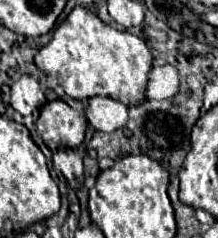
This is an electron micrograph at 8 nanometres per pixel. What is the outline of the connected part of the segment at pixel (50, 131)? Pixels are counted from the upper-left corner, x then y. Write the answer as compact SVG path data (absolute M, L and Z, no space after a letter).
M54 100L41 108L36 132L39 139L35 143L47 160L51 161L58 149L78 148L82 144L86 118L82 112L70 108L66 102Z

